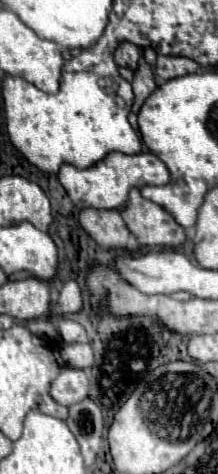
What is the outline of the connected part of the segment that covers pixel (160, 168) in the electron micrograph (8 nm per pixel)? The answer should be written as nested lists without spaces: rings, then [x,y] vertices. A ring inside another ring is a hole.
[[[120,152],[108,154],[102,162],[98,162],[92,168],[74,168],[70,164],[64,164],[58,174],[62,186],[66,188],[70,200],[76,204],[76,208],[98,208],[98,210],[122,210],[124,204],[128,202],[128,192],[132,188],[142,188],[142,186],[162,186],[170,182],[170,172],[166,164],[152,152],[148,154],[134,154],[126,156]]]

